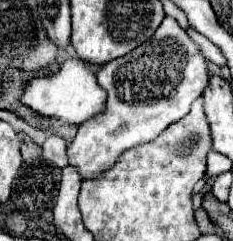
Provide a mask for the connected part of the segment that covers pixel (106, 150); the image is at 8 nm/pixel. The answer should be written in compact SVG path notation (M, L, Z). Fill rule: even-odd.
M164 17L156 33L116 61L102 65L96 73L98 85L108 93L104 109L84 121L68 147L70 165L78 167L84 179L112 167L118 155L134 145L156 139L170 123L188 113L188 107L208 81L206 59L198 47L186 37L184 29L172 17Z

